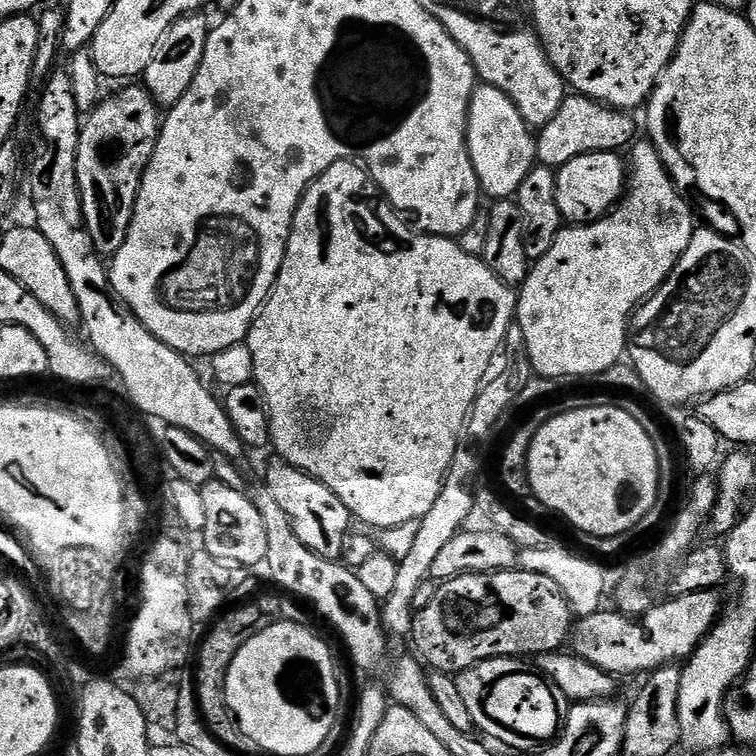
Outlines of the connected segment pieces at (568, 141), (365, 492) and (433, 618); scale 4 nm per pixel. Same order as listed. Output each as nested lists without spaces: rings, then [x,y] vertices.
[[[565,95],[558,114],[554,114],[554,118],[550,118],[550,122],[539,129],[536,136],[536,159],[548,168],[559,170],[563,164],[582,154],[627,149],[637,139],[636,120],[632,116],[635,115],[631,111],[610,108],[589,96]]]
[[[339,160],[334,162],[334,166],[330,166],[319,176],[317,180],[304,193],[300,200],[300,205],[296,211],[296,217],[292,223],[292,233],[288,239],[288,245],[284,251],[282,258],[282,266],[280,273],[276,276],[276,285],[272,287],[272,293],[268,295],[264,301],[264,306],[260,313],[256,315],[256,319],[252,321],[252,329],[248,331],[248,339],[246,341],[250,354],[254,354],[254,383],[262,390],[262,394],[266,394],[268,399],[268,413],[270,414],[270,430],[272,431],[271,447],[276,448],[275,455],[293,464],[298,470],[302,470],[306,474],[310,474],[315,480],[321,480],[322,483],[330,490],[334,490],[334,494],[338,494],[338,498],[342,498],[342,502],[352,511],[353,517],[362,522],[369,523],[374,527],[394,528],[402,526],[403,523],[414,522],[422,519],[426,514],[426,510],[430,510],[430,506],[434,506],[434,502],[438,499],[438,494],[442,490],[444,480],[448,477],[448,471],[452,465],[452,459],[456,453],[456,449],[461,447],[462,433],[465,431],[468,423],[468,414],[472,411],[472,403],[474,398],[480,392],[480,385],[484,383],[489,368],[496,358],[496,353],[500,351],[500,347],[504,345],[506,338],[506,330],[514,323],[516,314],[517,293],[513,291],[507,284],[503,284],[501,280],[493,272],[488,269],[488,265],[478,256],[466,254],[466,250],[460,248],[459,243],[455,239],[446,236],[433,236],[427,232],[421,232],[415,227],[408,228],[409,221],[403,215],[397,213],[396,209],[384,199],[379,186],[372,180],[372,176],[368,173],[368,169],[361,166],[357,161]]]
[[[523,570],[468,572],[443,581],[437,587],[434,598],[430,598],[430,603],[421,612],[415,613],[410,641],[416,647],[415,655],[432,672],[459,674],[484,660],[539,658],[548,652],[559,652],[565,647],[573,627],[572,608],[552,579]]]

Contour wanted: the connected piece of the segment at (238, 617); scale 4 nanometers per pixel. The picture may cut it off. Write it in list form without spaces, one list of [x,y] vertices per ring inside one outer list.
[[[260,596],[257,600],[252,600],[249,604],[234,609],[233,612],[227,612],[225,611],[211,625],[213,628],[209,630],[204,645],[201,648],[199,645],[198,651],[195,653],[196,684],[194,683],[194,695],[208,731],[224,747],[232,749],[233,753],[240,754],[240,752],[253,751],[254,745],[240,731],[232,711],[228,709],[228,699],[224,693],[228,671],[238,654],[238,650],[242,650],[242,646],[246,646],[246,642],[250,642],[250,638],[254,638],[254,634],[262,634],[262,630],[281,623],[282,616],[280,616],[280,604],[272,596]]]

